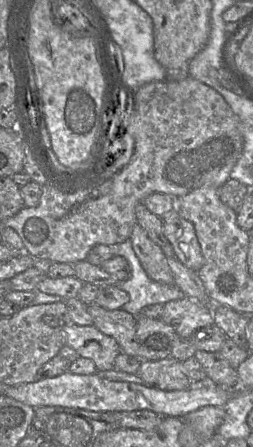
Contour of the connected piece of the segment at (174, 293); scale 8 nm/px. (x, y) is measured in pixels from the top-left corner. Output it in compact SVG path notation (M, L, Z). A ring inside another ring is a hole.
M130 239L112 245L111 248L113 256L118 255L126 258L131 266L129 278L118 284L129 295L129 301L122 309L138 317L141 310L146 306L165 304L184 296L175 284L167 285L149 278L133 249Z

